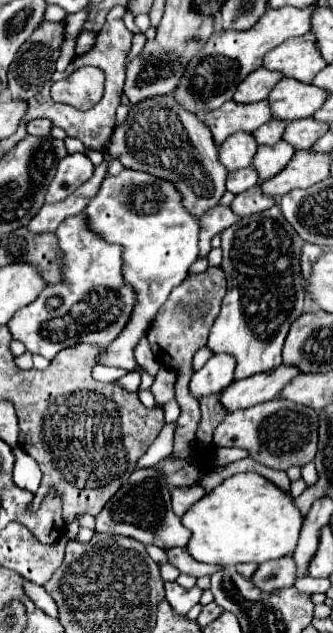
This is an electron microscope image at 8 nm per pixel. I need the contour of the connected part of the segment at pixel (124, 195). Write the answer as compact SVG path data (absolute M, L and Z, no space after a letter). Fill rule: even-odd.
M123 169L115 177L107 175L83 213L91 231L97 231L103 241L123 247L123 279L137 295L127 327L123 327L117 339L103 347L97 355L97 365L133 371L137 367L133 357L135 343L139 343L139 339L149 331L171 289L187 277L191 263L199 255L199 225L197 219L181 205L181 197L171 183L133 169Z

